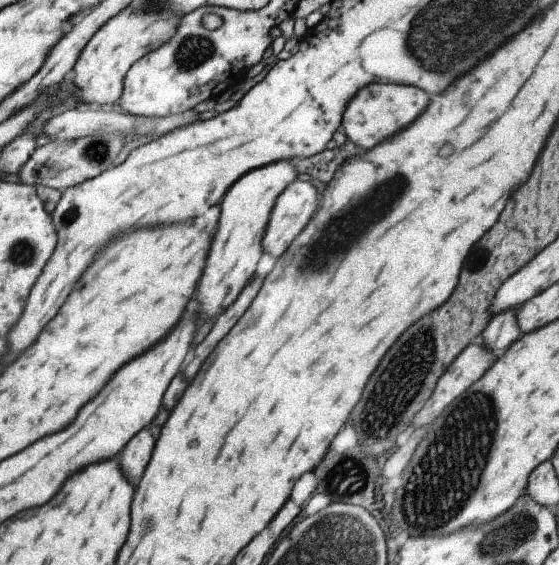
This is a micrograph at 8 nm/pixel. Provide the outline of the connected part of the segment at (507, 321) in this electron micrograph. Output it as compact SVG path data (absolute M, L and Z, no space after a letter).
M505 309L488 320L477 340L479 344L491 349L495 356L501 357L520 336L515 310Z

